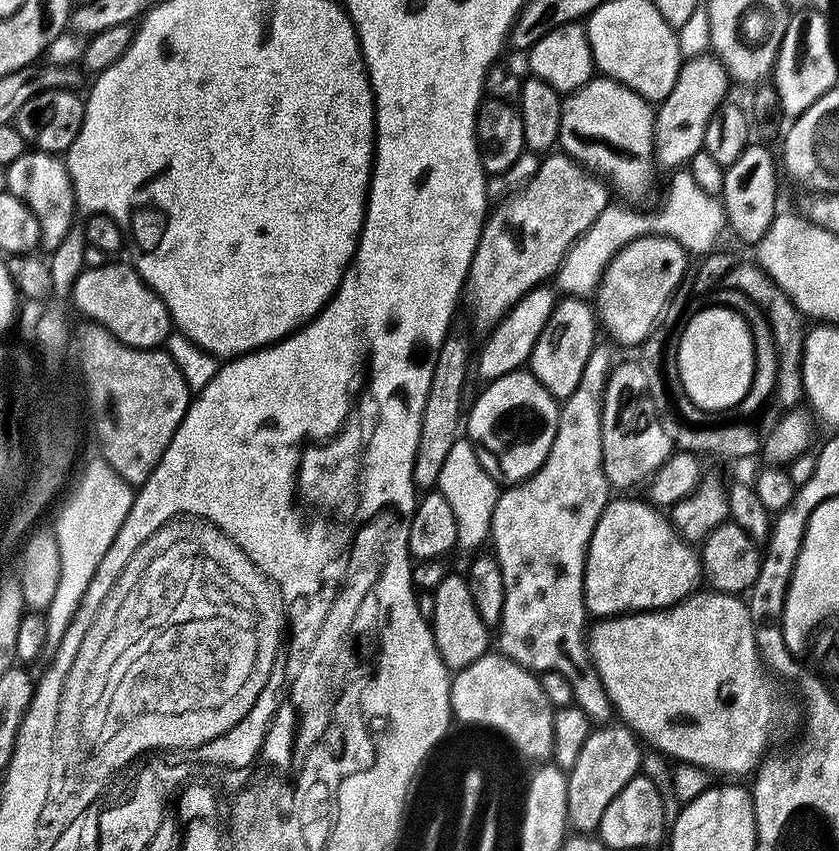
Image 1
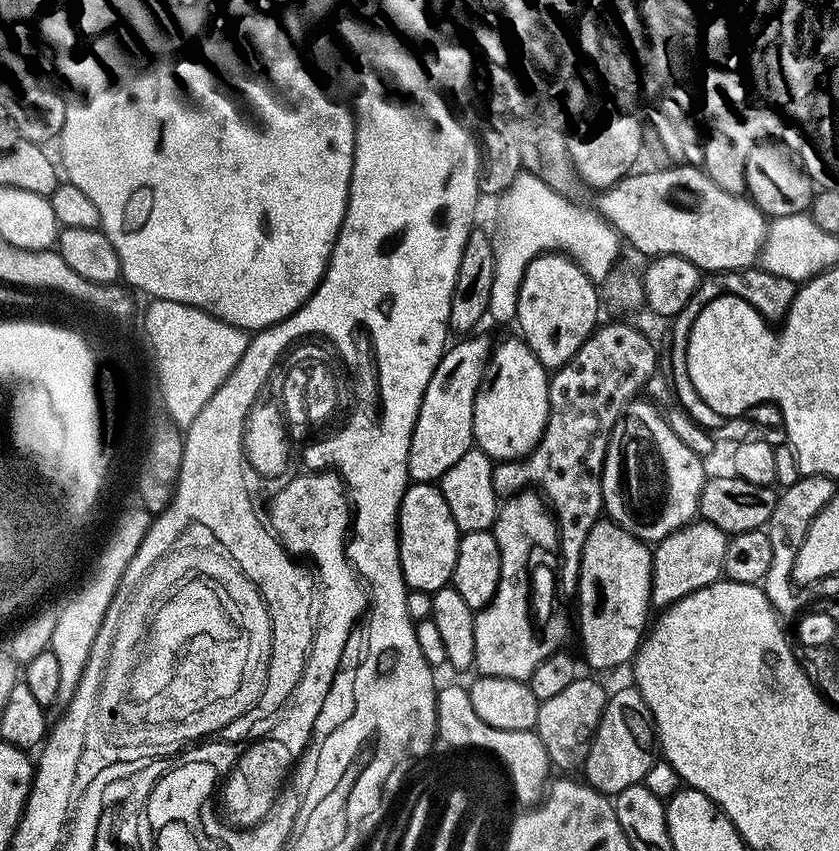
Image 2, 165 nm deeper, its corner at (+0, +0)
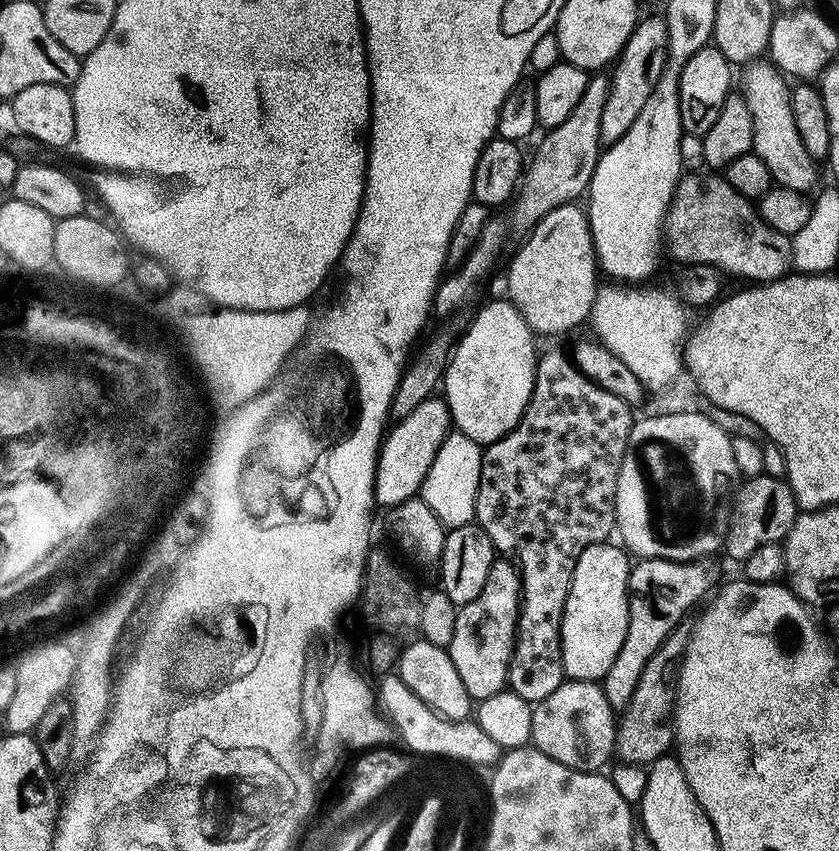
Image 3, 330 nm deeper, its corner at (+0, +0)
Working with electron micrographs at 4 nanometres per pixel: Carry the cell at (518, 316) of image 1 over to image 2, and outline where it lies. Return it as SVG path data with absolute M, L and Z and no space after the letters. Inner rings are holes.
M476 335L461 339L464 340L461 344L453 343L445 351L426 386L413 437L410 438L408 475L413 481L439 481L446 470L450 470L450 466L454 466L454 462L458 462L458 458L462 458L462 454L473 447L474 402L480 385L486 379L486 369L494 352L494 344L486 337Z

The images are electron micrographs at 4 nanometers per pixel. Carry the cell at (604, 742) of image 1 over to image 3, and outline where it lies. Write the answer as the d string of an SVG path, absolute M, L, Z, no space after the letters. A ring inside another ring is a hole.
M681 622L678 627L664 639L657 652L646 662L642 670L642 678L630 694L630 702L619 713L616 725L617 761L625 764L647 766L665 755L674 744L674 709L676 707L676 674L680 670L680 662L684 658L684 650L688 645L690 628Z

